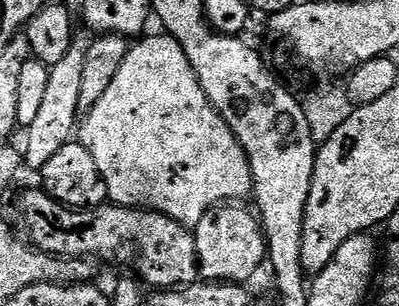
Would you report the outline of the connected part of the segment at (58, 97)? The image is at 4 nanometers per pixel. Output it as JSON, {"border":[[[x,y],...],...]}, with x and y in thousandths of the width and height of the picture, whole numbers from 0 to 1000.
{"border":[[[203,101],[185,118],[178,154],[148,206],[130,212],[118,258],[118,288],[103,327],[100,359],[88,392],[60,412],[63,487],[58,484],[58,539],[68,556],[98,559],[118,546],[118,529],[140,507],[155,480],[168,480],[185,458],[198,422],[198,294],[208,261],[208,193],[218,183],[218,154],[228,121],[221,105]]]}

